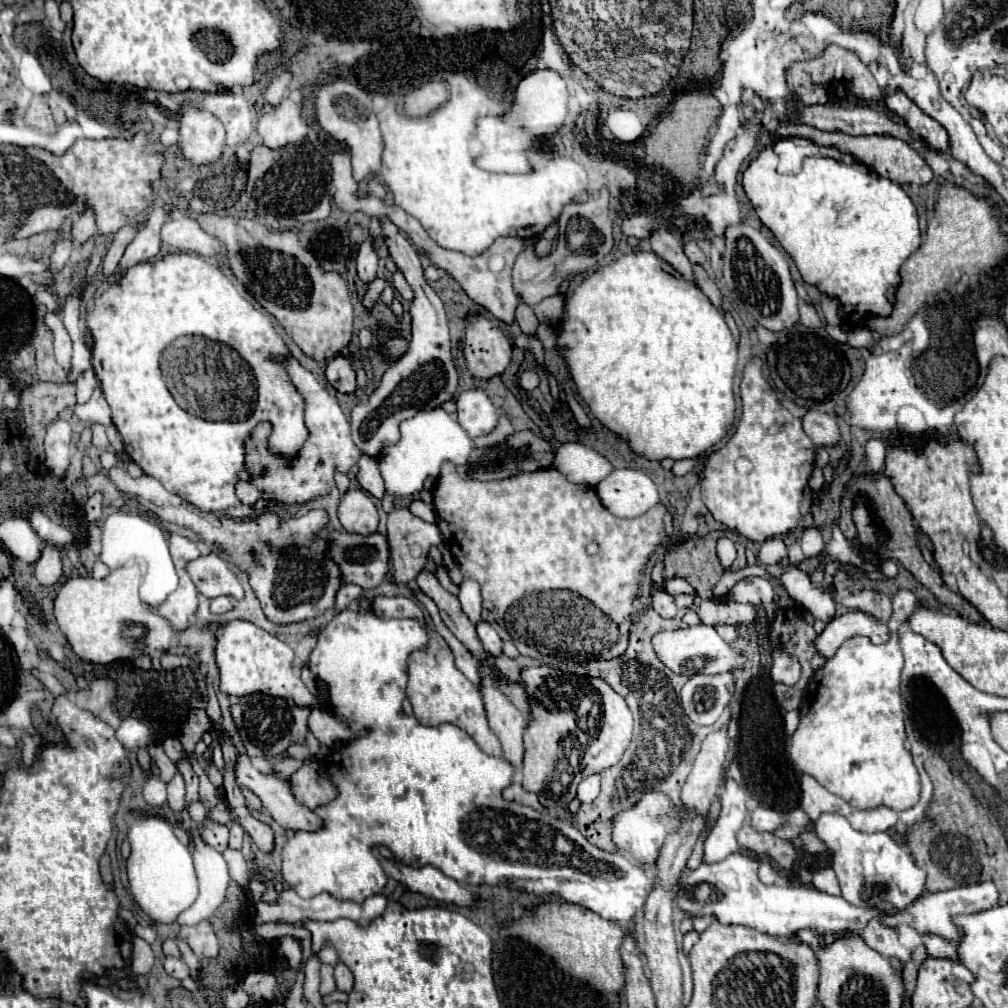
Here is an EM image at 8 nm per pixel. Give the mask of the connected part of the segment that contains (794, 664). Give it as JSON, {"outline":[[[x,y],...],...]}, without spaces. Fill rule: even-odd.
{"outline":[[[773,651],[773,667],[771,667],[773,681],[781,681],[783,685],[795,685],[799,681],[799,671],[801,665],[795,657],[783,651]]]}

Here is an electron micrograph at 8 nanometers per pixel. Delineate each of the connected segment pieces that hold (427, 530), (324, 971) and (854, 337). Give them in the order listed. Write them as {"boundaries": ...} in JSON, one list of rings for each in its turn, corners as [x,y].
{"boundaries":[[[[407,507],[393,509],[387,519],[387,541],[389,541],[389,561],[393,567],[393,583],[407,585],[417,577],[417,573],[425,567],[425,559],[431,545],[443,541],[441,531],[435,523],[425,523],[423,519],[415,517]]],[[[321,965],[321,995],[329,995],[337,989],[335,977],[333,977],[333,967],[331,965]]],[[[861,327],[861,329],[855,329],[855,331],[849,333],[847,343],[853,345],[853,347],[865,347],[865,349],[869,349],[869,347],[875,345],[875,339],[873,339],[873,335],[871,335],[871,331],[867,327]]]]}

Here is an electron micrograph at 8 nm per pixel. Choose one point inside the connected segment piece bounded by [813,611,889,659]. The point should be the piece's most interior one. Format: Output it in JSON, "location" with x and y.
{"location":[855,623]}

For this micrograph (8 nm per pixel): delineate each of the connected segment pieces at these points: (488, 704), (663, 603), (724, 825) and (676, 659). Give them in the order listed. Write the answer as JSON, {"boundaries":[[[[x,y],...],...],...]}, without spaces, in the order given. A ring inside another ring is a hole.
{"boundaries":[[[[483,679],[479,691],[483,695],[489,727],[503,745],[503,757],[519,769],[523,761],[523,729],[527,717],[499,691],[493,681]]],[[[651,589],[651,605],[661,617],[675,617],[677,615],[677,605],[673,595],[669,595],[663,589]]],[[[735,779],[725,781],[725,789],[721,793],[721,805],[723,805],[721,815],[703,843],[705,863],[723,861],[729,853],[735,853],[739,849],[735,833],[747,817],[747,793]]],[[[703,623],[693,625],[693,627],[683,627],[675,631],[659,631],[651,637],[653,649],[659,657],[659,661],[671,669],[677,675],[689,675],[691,673],[705,673],[705,675],[715,675],[715,673],[727,673],[733,671],[735,667],[743,667],[745,657],[737,653],[733,647],[729,647],[715,631],[715,627],[707,627]]]]}

